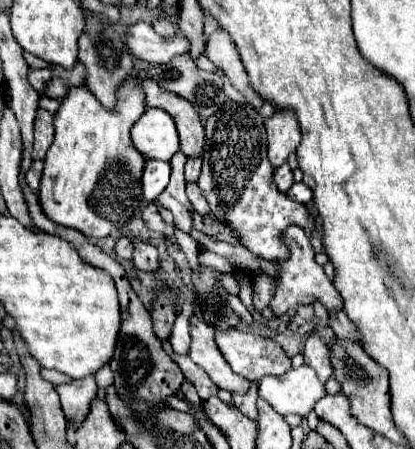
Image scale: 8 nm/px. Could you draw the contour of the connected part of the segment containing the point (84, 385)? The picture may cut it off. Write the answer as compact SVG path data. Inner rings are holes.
M91 374L79 380L71 380L67 384L59 384L57 392L61 396L61 408L67 420L81 422L89 412L91 400L97 394L97 382L95 382L95 376Z

